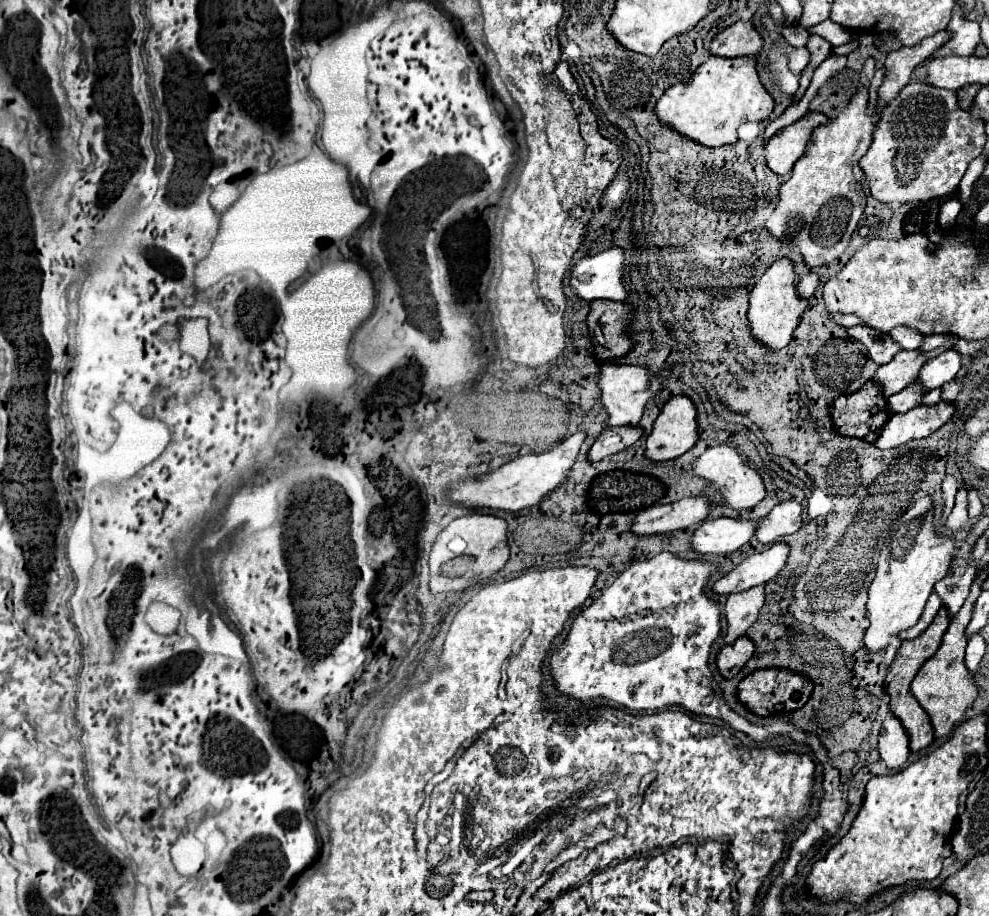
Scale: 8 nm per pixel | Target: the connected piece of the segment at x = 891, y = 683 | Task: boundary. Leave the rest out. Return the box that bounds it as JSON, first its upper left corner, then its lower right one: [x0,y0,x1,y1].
[884,606,950,752]

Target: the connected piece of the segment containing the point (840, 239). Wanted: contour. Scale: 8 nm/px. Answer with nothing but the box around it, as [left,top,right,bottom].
[766,58,878,266]

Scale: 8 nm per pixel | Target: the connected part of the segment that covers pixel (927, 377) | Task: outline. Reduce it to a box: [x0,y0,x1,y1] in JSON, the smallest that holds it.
[918,348,962,390]

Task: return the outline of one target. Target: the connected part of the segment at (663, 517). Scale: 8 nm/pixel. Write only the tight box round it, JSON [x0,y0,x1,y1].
[632,494,712,534]

